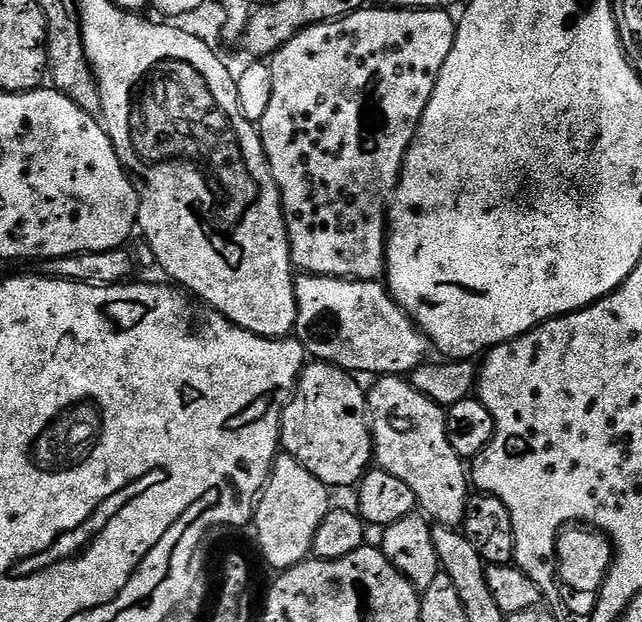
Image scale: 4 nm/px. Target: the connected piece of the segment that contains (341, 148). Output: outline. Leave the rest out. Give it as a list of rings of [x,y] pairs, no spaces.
[[[365,6],[341,20],[330,20],[326,24],[315,24],[303,28],[290,42],[286,42],[270,57],[270,67],[274,78],[274,90],[270,93],[270,107],[262,114],[258,125],[260,140],[264,143],[264,152],[268,156],[268,165],[274,174],[274,182],[280,188],[280,201],[284,207],[284,221],[288,231],[288,244],[292,255],[293,269],[310,276],[337,276],[343,280],[375,280],[385,275],[384,245],[388,238],[386,227],[386,209],[390,197],[400,181],[400,171],[408,153],[408,147],[416,136],[422,114],[434,94],[438,74],[450,58],[454,46],[457,21],[448,10],[429,14],[424,10],[406,8],[385,8]]]

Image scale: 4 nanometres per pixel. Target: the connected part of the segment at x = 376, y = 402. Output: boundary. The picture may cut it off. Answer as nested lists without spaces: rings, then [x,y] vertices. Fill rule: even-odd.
[[[382,376],[375,383],[366,392],[375,463],[414,490],[419,511],[429,521],[460,528],[470,495],[470,472],[450,446],[445,409],[426,398],[404,376]]]

